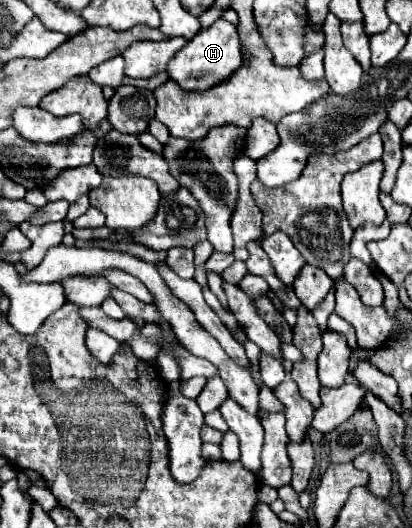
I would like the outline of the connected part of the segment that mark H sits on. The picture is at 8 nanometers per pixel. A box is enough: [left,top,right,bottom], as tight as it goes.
[168,19,242,91]

